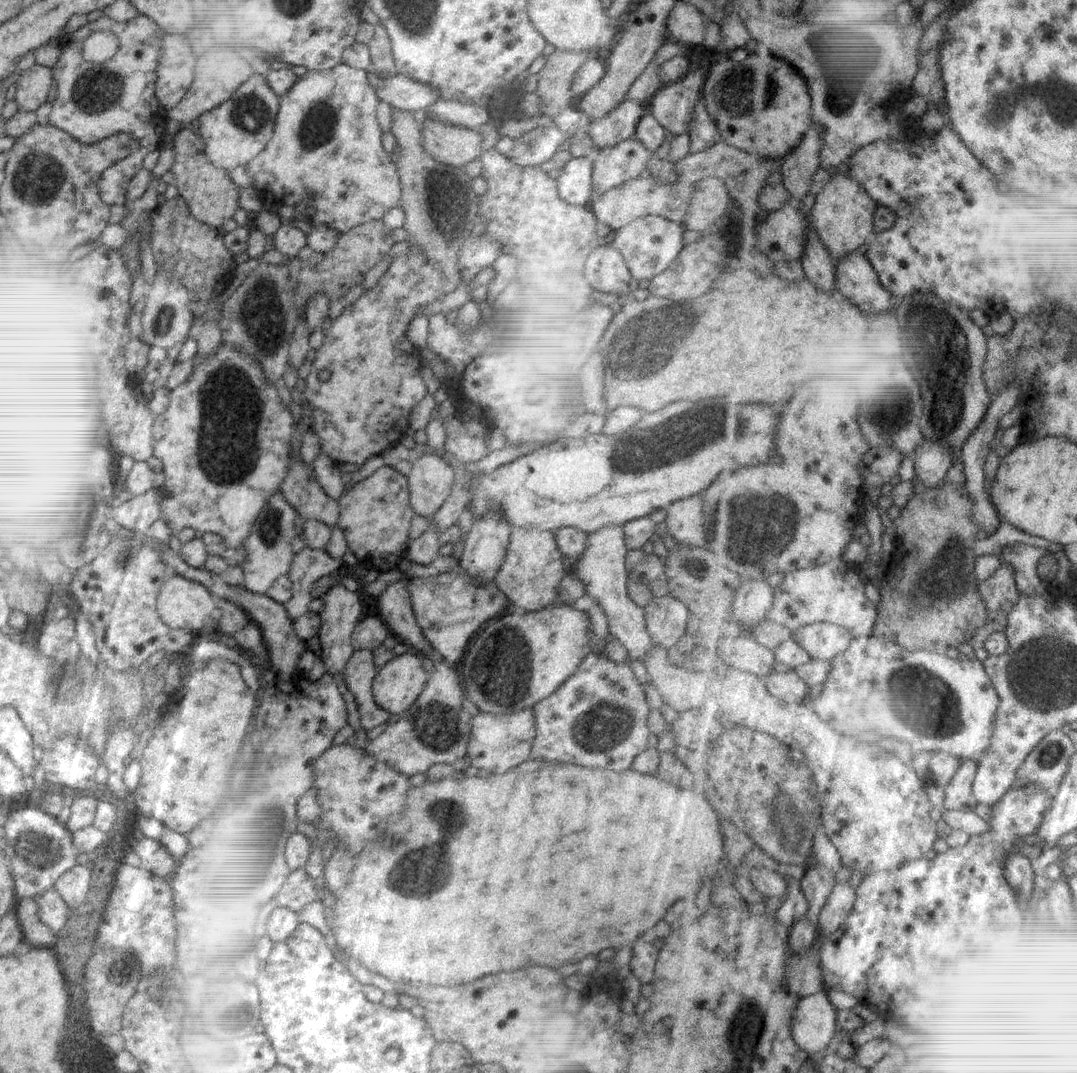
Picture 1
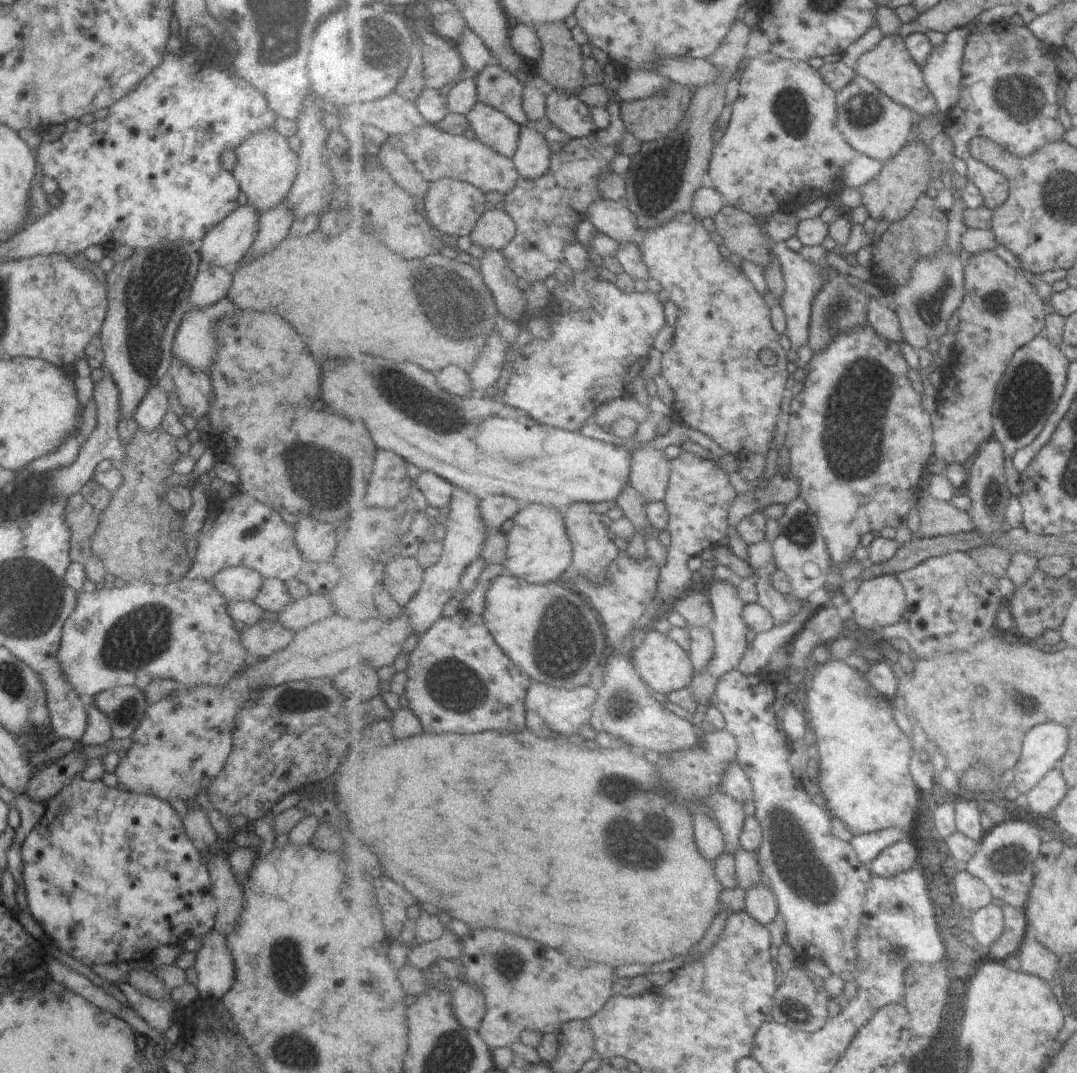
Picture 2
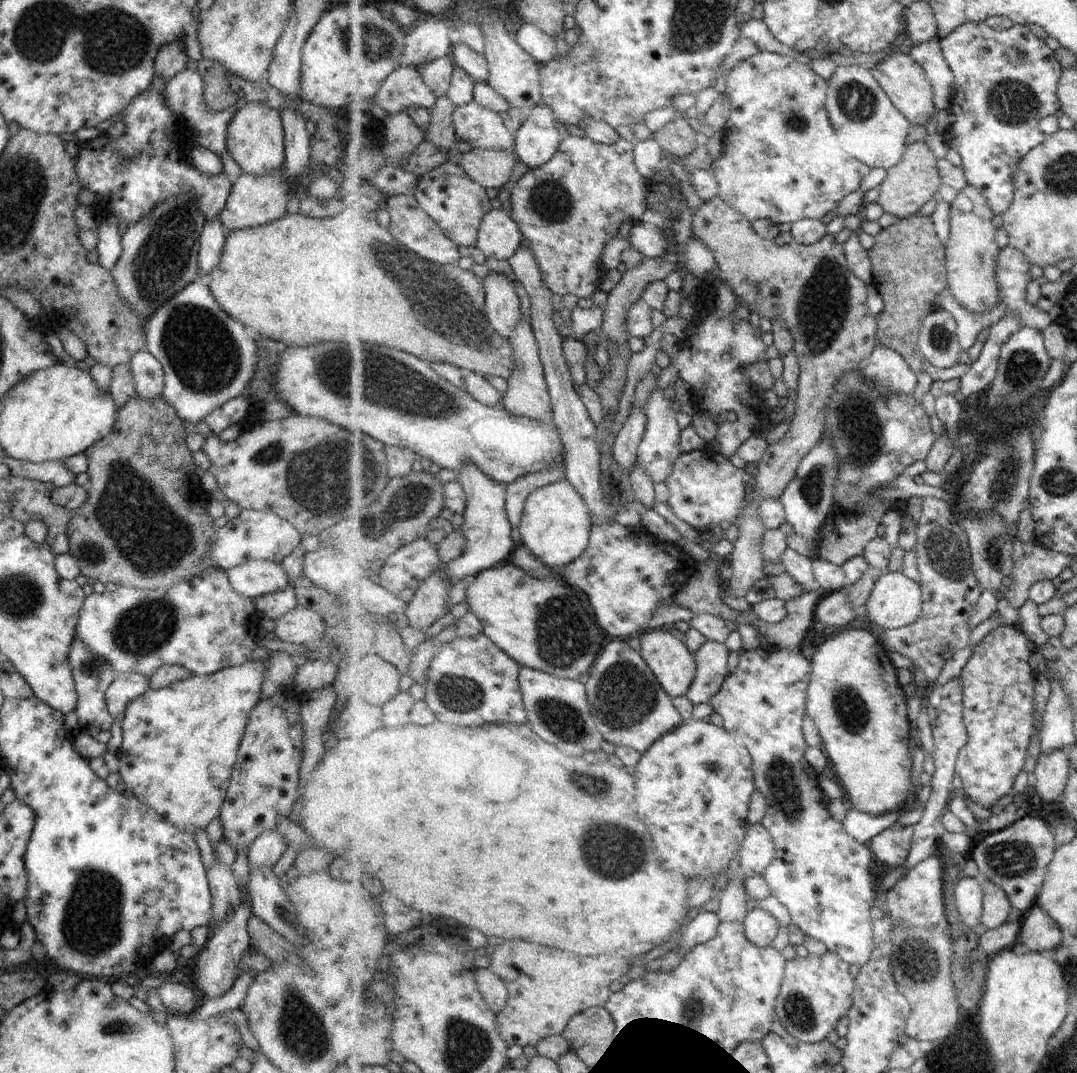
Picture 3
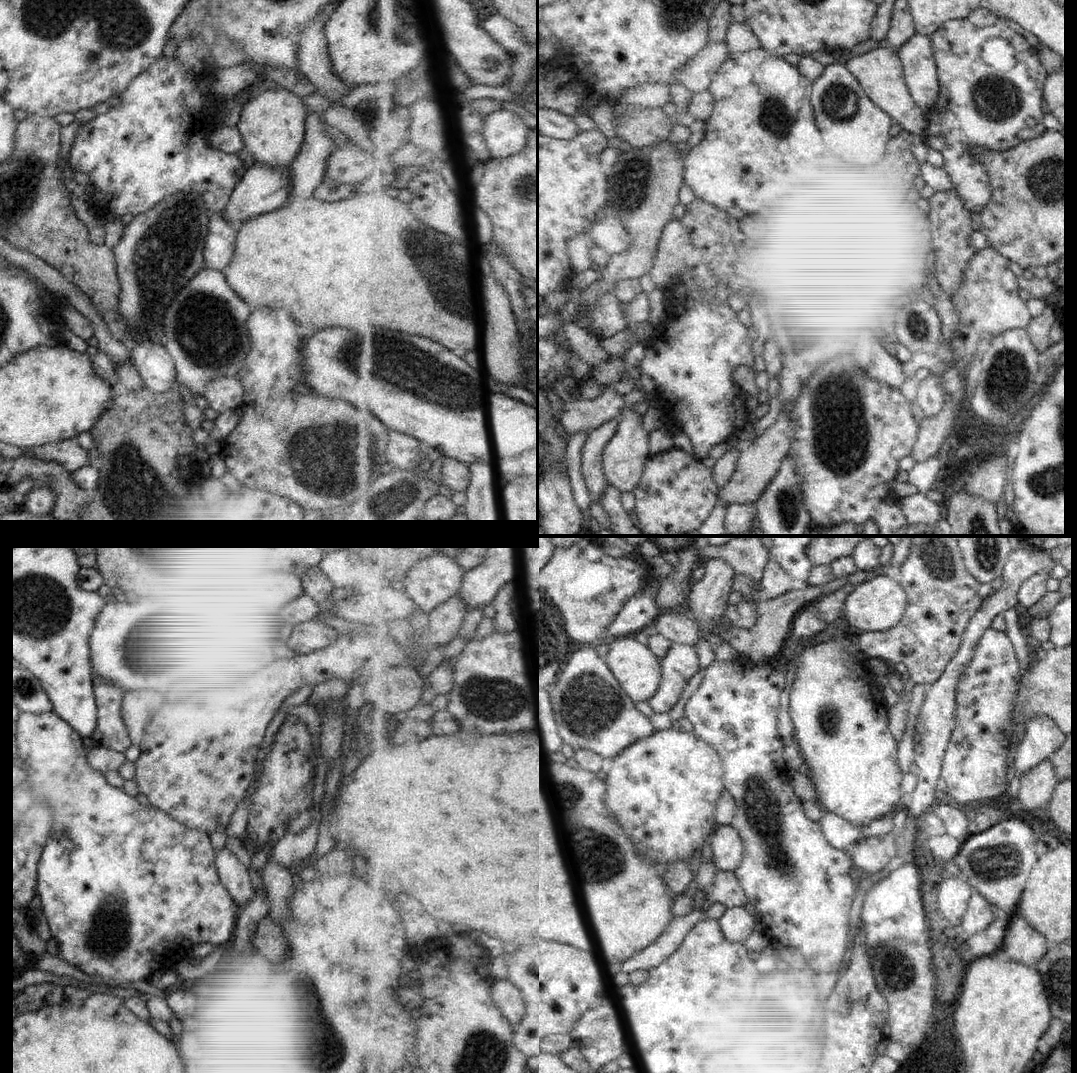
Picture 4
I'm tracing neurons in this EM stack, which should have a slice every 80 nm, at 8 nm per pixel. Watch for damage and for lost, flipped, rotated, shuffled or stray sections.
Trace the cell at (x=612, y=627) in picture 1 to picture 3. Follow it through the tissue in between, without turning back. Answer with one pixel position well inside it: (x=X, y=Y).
(x=489, y=535)

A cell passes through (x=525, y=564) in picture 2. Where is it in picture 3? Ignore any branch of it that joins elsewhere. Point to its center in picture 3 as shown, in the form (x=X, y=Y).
(x=557, y=526)

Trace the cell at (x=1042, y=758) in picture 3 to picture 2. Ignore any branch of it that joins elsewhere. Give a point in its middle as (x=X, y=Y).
(x=1050, y=792)

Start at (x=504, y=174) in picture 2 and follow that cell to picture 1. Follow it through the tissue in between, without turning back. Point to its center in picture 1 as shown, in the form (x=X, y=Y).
(x=635, y=198)

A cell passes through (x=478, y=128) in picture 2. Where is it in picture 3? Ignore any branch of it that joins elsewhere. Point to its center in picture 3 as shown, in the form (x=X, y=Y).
(x=484, y=129)

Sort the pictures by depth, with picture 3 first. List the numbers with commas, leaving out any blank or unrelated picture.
3, 4, 1, 2

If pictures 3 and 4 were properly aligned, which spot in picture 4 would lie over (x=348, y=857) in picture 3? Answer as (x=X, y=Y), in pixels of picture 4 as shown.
(x=368, y=866)

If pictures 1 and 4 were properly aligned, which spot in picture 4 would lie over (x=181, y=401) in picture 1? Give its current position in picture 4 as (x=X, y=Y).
(x=889, y=399)

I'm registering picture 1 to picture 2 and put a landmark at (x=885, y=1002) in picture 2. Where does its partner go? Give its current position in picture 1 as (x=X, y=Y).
(x=149, y=1002)

